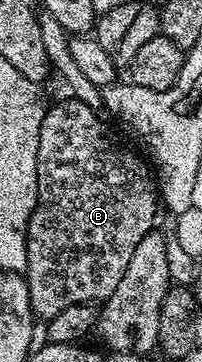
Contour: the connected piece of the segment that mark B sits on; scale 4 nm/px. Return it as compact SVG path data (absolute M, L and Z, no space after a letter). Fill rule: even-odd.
M73 98L51 103L40 126L38 147L38 205L26 231L26 285L35 317L49 322L68 306L104 302L120 286L140 240L155 231L160 212L160 192L152 168L141 155L129 152L118 136L98 117L95 109Z

